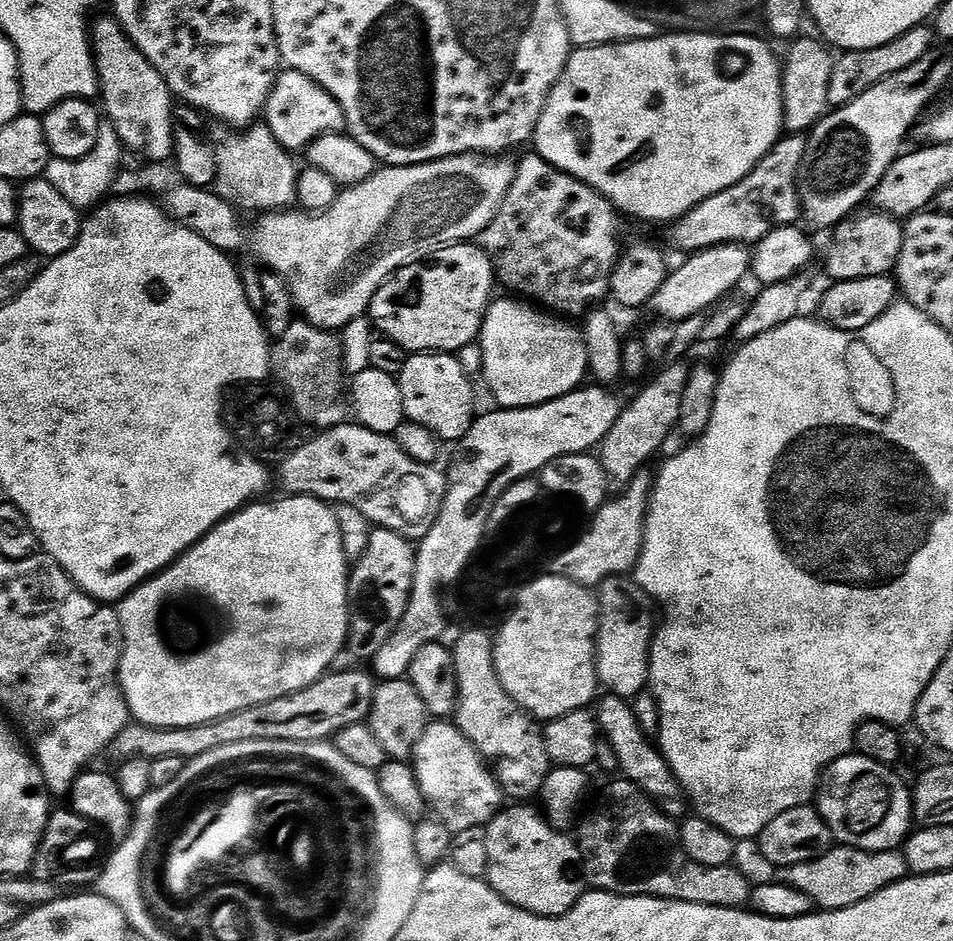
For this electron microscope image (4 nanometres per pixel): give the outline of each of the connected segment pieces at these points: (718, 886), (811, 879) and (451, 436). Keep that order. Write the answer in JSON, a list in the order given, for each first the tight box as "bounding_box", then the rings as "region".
[{"bounding_box":[580,778,753,909],"region":[[[623,778],[604,788],[588,817],[580,824],[580,862],[582,876],[597,892],[615,892],[617,896],[657,896],[660,900],[681,900],[715,908],[743,909],[749,903],[753,885],[734,866],[702,866],[680,849],[680,830],[673,817],[665,816],[638,785]]]},{"bounding_box":[783,846,910,912],"region":[[[833,846],[829,852],[810,862],[798,862],[798,866],[783,869],[783,883],[789,884],[798,894],[806,894],[817,909],[833,912],[866,902],[891,884],[908,879],[910,873],[903,851],[867,852],[861,848]]]},{"bounding_box":[398,352,478,442],"region":[[[442,352],[412,354],[398,377],[405,421],[430,430],[440,442],[459,442],[470,430],[478,412],[472,380],[456,359],[455,355]]]}]

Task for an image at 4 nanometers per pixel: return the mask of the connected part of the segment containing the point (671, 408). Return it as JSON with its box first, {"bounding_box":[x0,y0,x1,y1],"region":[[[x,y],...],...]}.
{"bounding_box":[598,362,690,486],"region":[[[684,362],[665,363],[660,373],[620,409],[618,422],[610,426],[606,438],[598,446],[598,459],[613,485],[626,486],[645,467],[644,463],[663,446],[671,432],[677,431],[682,414],[682,393],[690,371]]]}

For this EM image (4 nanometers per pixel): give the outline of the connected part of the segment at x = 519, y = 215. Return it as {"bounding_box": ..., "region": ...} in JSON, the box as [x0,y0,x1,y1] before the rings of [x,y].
{"bounding_box":[482,154,622,318],"region":[[[529,154],[529,156],[524,156],[521,160],[518,160],[514,182],[510,186],[510,190],[498,210],[498,214],[492,219],[490,226],[482,234],[482,247],[492,260],[492,269],[496,272],[497,281],[501,285],[504,283],[512,291],[509,293],[519,294],[521,297],[527,298],[529,301],[535,302],[537,305],[543,306],[561,317],[576,318],[572,316],[577,316],[577,318],[580,318],[593,306],[599,305],[603,296],[607,297],[609,295],[608,283],[622,251],[622,244],[616,241],[620,236],[619,219],[621,220],[621,217],[618,215],[616,207],[605,196],[593,190],[589,184],[584,184],[578,178],[574,178],[554,166],[550,166],[550,162],[546,162],[540,156]]]}

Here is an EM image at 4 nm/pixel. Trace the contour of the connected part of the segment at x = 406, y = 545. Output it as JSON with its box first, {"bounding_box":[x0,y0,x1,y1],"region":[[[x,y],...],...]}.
{"bounding_box":[347,528,416,662],"region":[[[385,528],[371,529],[369,545],[360,560],[351,565],[348,577],[347,655],[357,656],[364,662],[371,661],[386,638],[394,634],[410,602],[415,565],[416,548],[407,536]]]}

